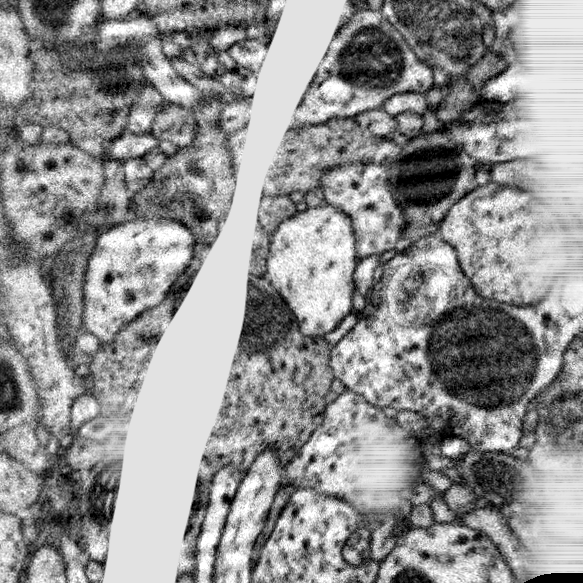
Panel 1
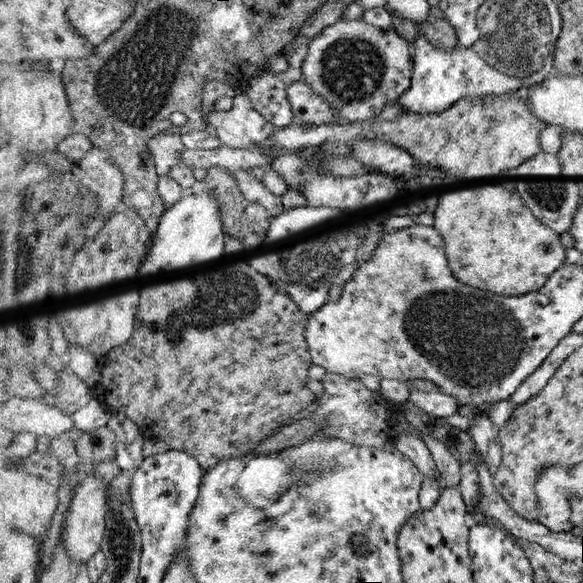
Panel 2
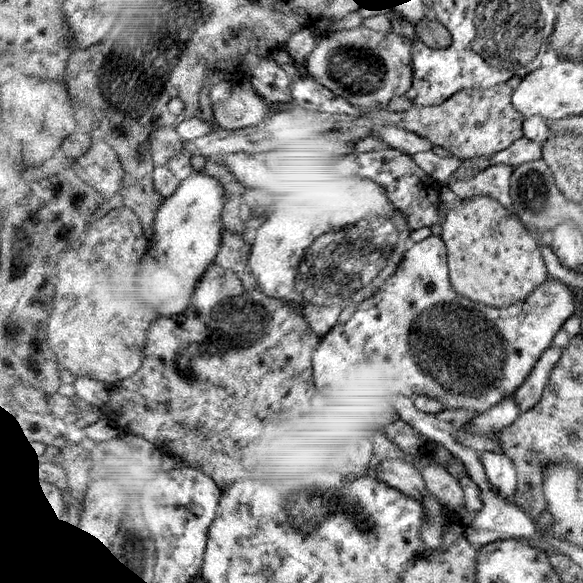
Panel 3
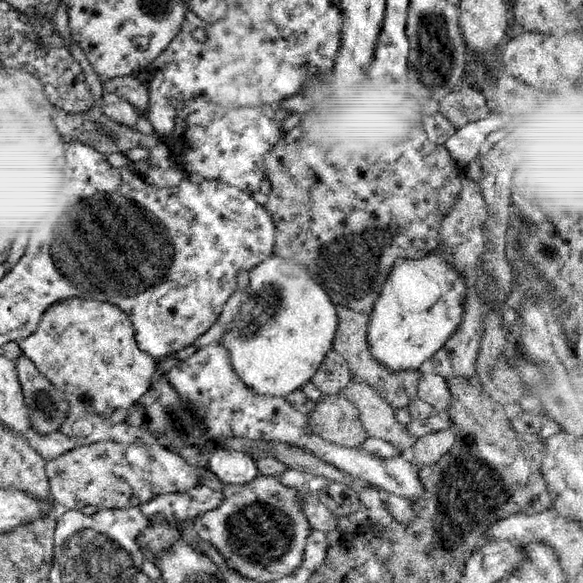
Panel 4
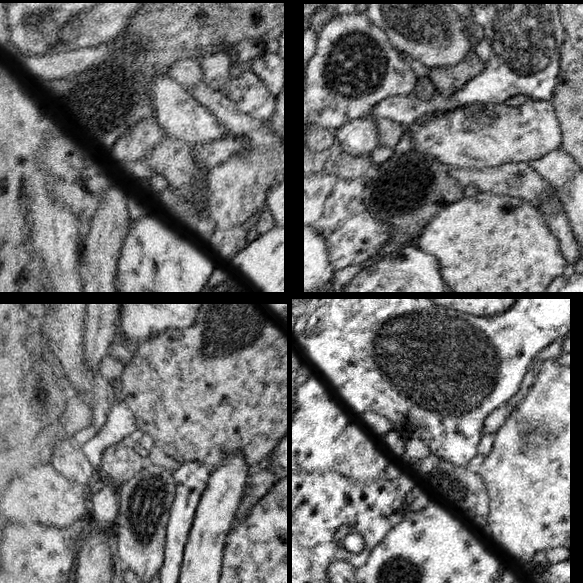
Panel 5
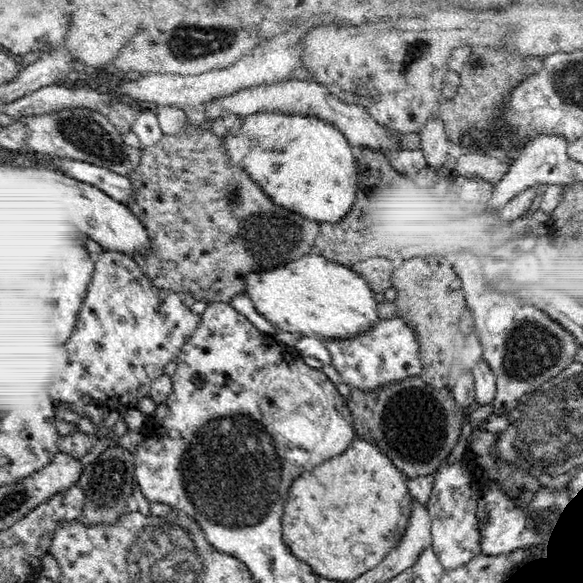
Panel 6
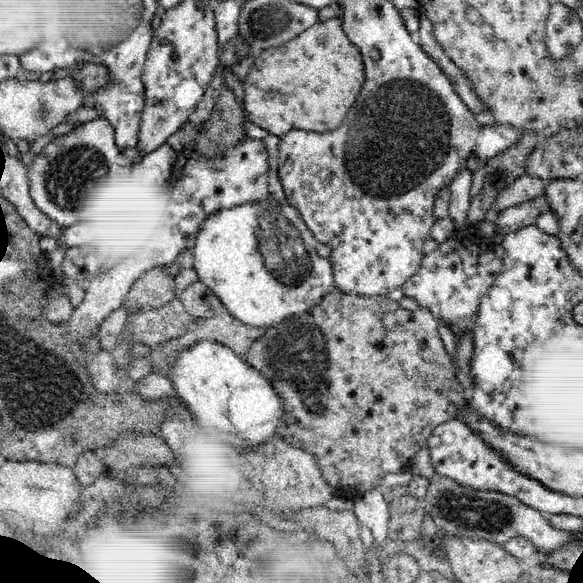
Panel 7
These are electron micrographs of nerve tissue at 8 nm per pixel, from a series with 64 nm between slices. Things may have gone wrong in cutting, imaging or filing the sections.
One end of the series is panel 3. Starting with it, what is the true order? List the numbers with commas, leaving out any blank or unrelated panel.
3, 2, 7, 4, 5, 1, 6

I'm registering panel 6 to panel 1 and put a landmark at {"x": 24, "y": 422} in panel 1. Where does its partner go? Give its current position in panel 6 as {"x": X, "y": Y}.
{"x": 161, "y": 58}

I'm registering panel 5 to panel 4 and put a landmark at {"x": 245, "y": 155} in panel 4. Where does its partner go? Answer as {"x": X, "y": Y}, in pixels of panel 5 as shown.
{"x": 320, "y": 413}

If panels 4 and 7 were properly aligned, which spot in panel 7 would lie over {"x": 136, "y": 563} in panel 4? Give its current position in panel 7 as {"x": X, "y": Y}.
{"x": 90, "y": 52}

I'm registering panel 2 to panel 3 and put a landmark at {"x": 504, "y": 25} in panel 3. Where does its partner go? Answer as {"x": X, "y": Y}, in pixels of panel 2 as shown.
{"x": 510, "y": 27}

